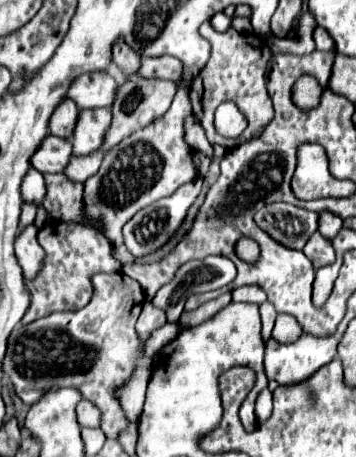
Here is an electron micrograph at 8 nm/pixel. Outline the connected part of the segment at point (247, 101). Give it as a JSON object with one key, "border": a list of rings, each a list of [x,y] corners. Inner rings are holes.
{"border":[[[208,21],[202,23],[200,35],[212,45],[212,51],[210,51],[210,59],[208,59],[206,67],[200,71],[200,75],[192,83],[192,97],[196,97],[200,93],[198,99],[194,99],[194,103],[202,105],[200,123],[206,129],[208,141],[212,145],[218,143],[218,145],[224,145],[226,149],[232,149],[244,141],[256,139],[264,131],[268,121],[272,121],[272,117],[274,117],[272,99],[270,99],[268,89],[266,89],[266,69],[268,69],[268,61],[270,61],[270,49],[268,47],[256,47],[256,41],[252,39],[252,35],[238,33],[232,27],[224,33],[218,33],[212,29],[212,25]],[[228,99],[234,101],[248,119],[248,129],[238,139],[226,139],[226,137],[218,135],[214,129],[216,105],[220,105],[220,101],[228,101]]]}

